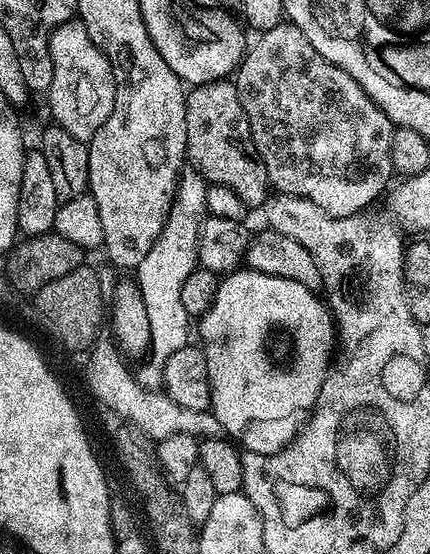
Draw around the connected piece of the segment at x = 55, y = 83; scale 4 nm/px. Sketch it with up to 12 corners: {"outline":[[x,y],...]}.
{"outline":[[80,21],[54,30],[53,122],[89,141],[112,113],[112,65]]}

